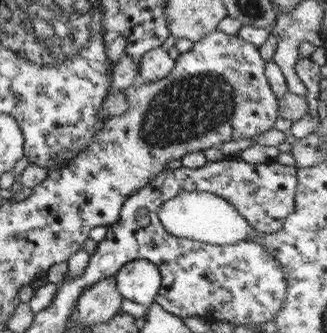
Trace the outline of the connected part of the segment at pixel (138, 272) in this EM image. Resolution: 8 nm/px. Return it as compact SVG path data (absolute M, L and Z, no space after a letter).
M131 260L114 274L119 295L124 300L149 307L161 287L157 268L145 260Z

